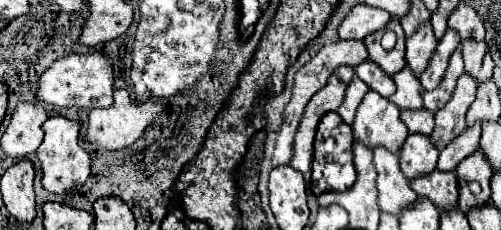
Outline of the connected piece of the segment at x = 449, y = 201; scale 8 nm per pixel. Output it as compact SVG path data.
M433 170L427 176L419 176L411 180L411 188L419 194L429 198L439 208L453 208L459 198L459 186L455 172Z

